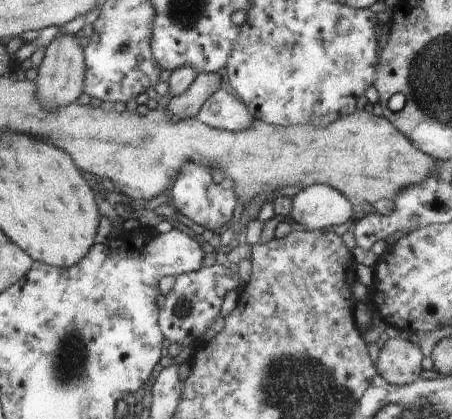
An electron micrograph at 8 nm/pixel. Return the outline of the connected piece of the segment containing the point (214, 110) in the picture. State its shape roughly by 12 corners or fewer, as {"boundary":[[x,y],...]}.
{"boundary":[[222,88],[195,115],[221,130],[243,130],[254,119]]}

